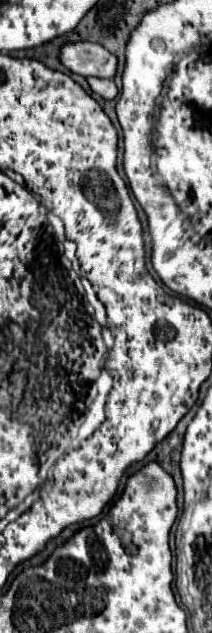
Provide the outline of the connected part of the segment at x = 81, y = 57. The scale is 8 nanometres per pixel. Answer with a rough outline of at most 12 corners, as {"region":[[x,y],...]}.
{"region":[[98,43],[60,47],[60,63],[82,77],[116,73],[116,57]]}

